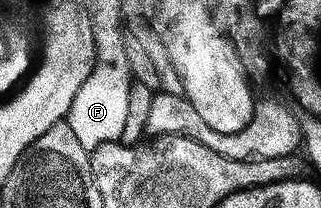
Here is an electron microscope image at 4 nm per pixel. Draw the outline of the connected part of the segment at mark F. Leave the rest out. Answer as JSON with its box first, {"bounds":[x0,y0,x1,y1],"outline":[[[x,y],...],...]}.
{"bounds":[67,38,133,151],"outline":[[[120,38],[112,44],[106,43],[99,49],[96,68],[92,76],[73,101],[67,122],[72,126],[72,131],[79,137],[80,144],[88,151],[106,143],[119,142],[128,120],[129,97],[133,86],[133,70],[131,68],[133,53],[128,42]]]}

